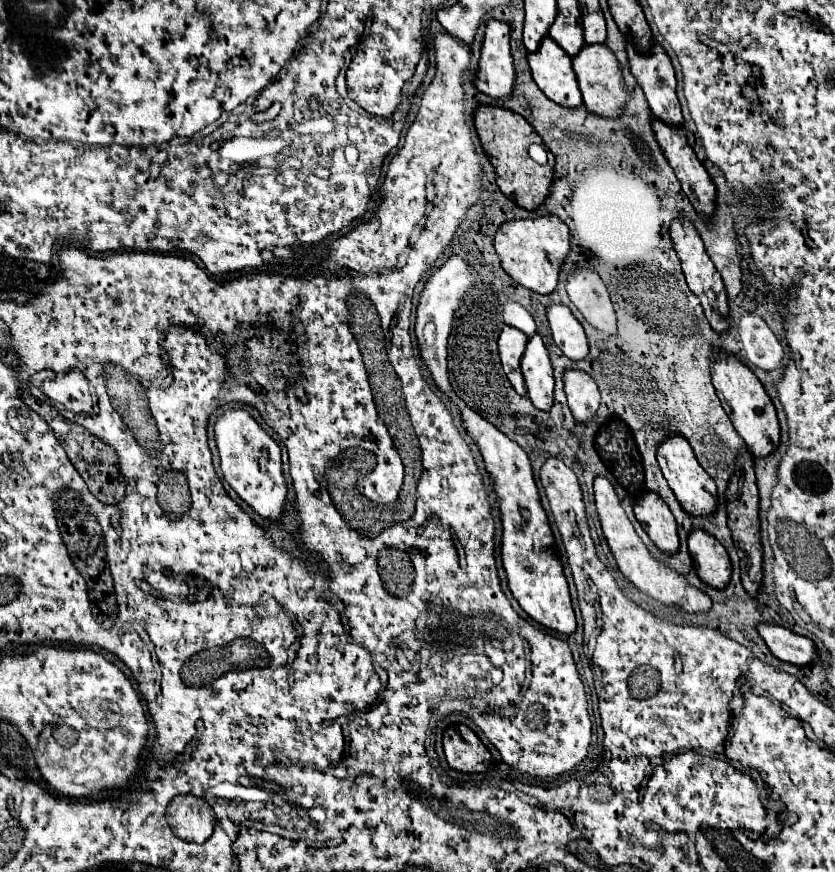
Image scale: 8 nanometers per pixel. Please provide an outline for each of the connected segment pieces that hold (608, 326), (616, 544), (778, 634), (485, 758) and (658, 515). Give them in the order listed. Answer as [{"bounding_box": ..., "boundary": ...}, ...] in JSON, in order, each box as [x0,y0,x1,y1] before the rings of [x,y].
[{"bounding_box":[567,269,617,335],"boundary":[[[577,269],[569,275],[567,293],[583,317],[601,333],[617,335],[617,319],[607,293],[607,287],[595,271]]]},{"bounding_box":[595,477,711,613],"boundary":[[[595,477],[595,505],[597,505],[597,513],[599,513],[599,521],[601,521],[601,529],[603,535],[609,543],[609,549],[617,561],[619,571],[645,595],[649,595],[651,599],[675,607],[677,611],[687,611],[687,613],[705,613],[711,609],[711,599],[701,593],[699,589],[695,589],[693,585],[689,585],[677,571],[661,565],[659,561],[655,561],[647,547],[643,545],[643,541],[637,537],[631,521],[627,519],[625,511],[619,505],[619,499],[615,495],[615,489],[611,487],[611,483],[605,477]]]},{"bounding_box":[757,623,817,667],"boundary":[[[763,623],[757,627],[757,631],[777,659],[787,661],[797,667],[805,667],[805,665],[815,663],[817,647],[811,639],[797,635],[797,633],[793,633],[785,627],[779,627],[779,625],[765,625]]]},{"bounding_box":[443,725,493,773],"boundary":[[[451,725],[443,733],[445,757],[451,769],[461,773],[483,773],[493,767],[489,749],[465,725]]]},{"bounding_box":[635,493,679,555],"boundary":[[[645,493],[635,503],[635,517],[661,553],[665,555],[677,553],[679,549],[677,523],[673,513],[657,493]]]}]

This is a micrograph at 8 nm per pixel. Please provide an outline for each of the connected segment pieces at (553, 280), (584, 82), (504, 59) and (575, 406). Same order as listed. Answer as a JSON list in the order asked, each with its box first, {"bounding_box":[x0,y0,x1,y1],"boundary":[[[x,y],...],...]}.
[{"bounding_box":[495,215,571,295],"boundary":[[[553,215],[527,219],[527,221],[509,221],[495,235],[495,251],[501,259],[501,267],[523,287],[549,295],[555,291],[559,283],[559,271],[569,255],[571,237],[565,223],[561,223]]]},{"bounding_box":[573,45,629,119],"boundary":[[[585,45],[573,57],[573,69],[577,75],[579,89],[583,93],[583,103],[589,113],[605,119],[617,119],[625,111],[625,105],[629,101],[629,89],[625,87],[619,61],[611,49],[607,49],[605,45]]]},{"bounding_box":[475,21,517,99],"boundary":[[[489,21],[475,87],[491,99],[507,99],[513,95],[515,79],[517,73],[509,47],[509,27],[501,21]]]},{"bounding_box":[563,369,601,423],"boundary":[[[573,369],[573,371],[565,371],[563,383],[565,383],[565,395],[569,401],[569,409],[575,421],[589,423],[595,417],[599,409],[599,401],[601,401],[595,381],[587,373]]]}]

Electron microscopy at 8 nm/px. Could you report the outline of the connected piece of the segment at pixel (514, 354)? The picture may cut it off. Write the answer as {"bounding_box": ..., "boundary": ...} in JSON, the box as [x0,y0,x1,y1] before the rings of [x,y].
{"bounding_box":[499,325,527,395],"boundary":[[[509,325],[503,327],[499,335],[499,355],[501,355],[503,371],[519,395],[527,395],[527,387],[523,383],[523,375],[519,367],[521,355],[525,351],[525,343],[527,343],[527,335],[523,335],[519,329],[513,329]]]}

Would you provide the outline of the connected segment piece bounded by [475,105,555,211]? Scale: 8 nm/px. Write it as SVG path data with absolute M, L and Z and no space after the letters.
M483 105L475 111L475 127L479 133L481 145L495 167L497 185L503 191L503 195L507 195L509 199L515 199L517 205L521 205L527 211L541 207L545 203L547 195L551 193L555 157L551 151L547 151L547 165L539 165L529 157L527 149L531 143L545 145L543 139L539 137L539 133L517 113L499 109L499 107L483 107Z

